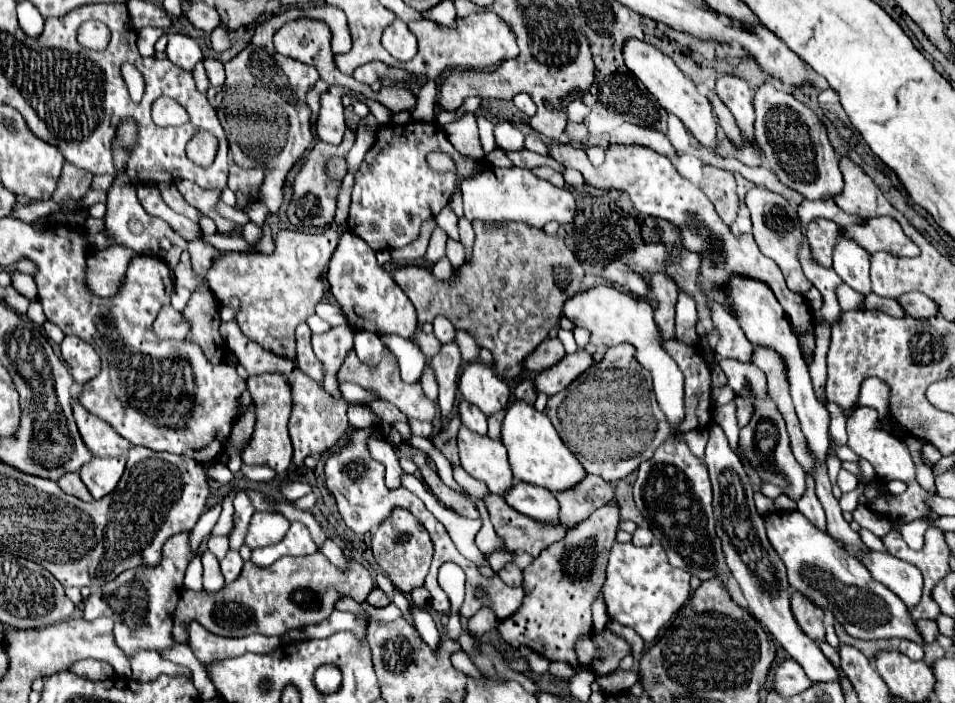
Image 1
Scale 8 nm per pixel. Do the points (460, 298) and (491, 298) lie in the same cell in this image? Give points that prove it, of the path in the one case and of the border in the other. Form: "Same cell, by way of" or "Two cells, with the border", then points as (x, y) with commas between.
Same cell, by way of (476, 303)

